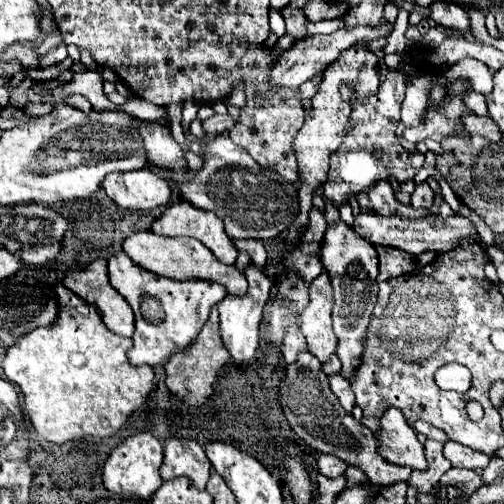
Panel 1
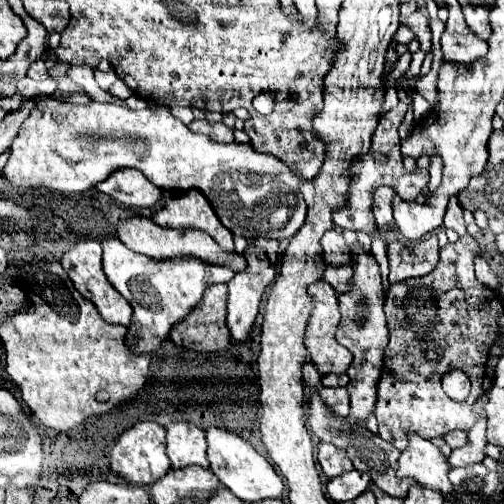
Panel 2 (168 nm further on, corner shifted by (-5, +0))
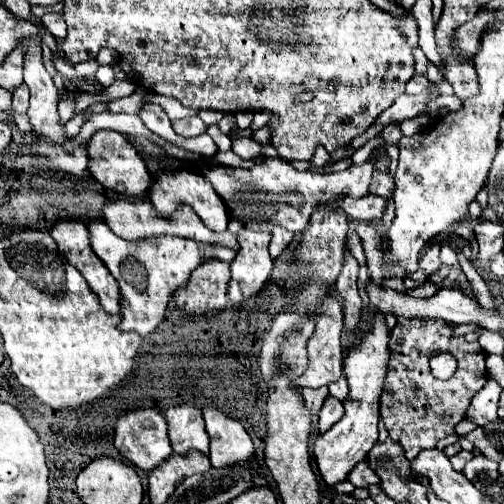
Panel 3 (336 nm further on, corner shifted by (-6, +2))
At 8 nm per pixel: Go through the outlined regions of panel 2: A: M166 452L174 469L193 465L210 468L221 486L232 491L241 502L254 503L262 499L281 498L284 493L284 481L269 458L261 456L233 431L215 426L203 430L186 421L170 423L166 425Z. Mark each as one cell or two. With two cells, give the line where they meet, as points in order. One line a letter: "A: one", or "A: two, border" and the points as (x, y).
A: two, border (206, 430), (206, 456), (210, 467)

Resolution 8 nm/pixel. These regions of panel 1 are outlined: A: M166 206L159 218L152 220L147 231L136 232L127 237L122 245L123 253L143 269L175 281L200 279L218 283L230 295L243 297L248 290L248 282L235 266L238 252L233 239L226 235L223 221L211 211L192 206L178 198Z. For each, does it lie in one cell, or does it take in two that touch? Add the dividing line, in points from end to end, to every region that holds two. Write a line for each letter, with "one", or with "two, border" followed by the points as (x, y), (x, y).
A: two, border (150, 228), (156, 234), (165, 237), (195, 238), (220, 261), (234, 265)

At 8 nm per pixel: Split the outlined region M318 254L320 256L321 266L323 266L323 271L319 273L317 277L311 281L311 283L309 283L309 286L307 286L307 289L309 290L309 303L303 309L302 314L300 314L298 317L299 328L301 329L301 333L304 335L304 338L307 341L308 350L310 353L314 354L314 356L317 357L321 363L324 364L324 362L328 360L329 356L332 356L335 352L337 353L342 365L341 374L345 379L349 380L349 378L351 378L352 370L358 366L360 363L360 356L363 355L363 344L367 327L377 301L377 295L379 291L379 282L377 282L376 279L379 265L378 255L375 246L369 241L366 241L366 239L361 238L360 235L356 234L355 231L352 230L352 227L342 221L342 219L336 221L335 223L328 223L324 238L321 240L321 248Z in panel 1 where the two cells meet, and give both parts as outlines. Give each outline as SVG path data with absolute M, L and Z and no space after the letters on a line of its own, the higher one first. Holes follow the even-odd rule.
M342 219L335 223L328 223L323 240L321 240L321 248L319 251L321 266L330 276L334 288L334 308L332 312L333 331L337 337L336 353L341 362L341 374L349 380L352 370L360 363L360 356L363 355L363 344L367 327L373 313L377 295L379 291L378 275L378 255L375 246L366 239L356 234L350 225L347 225Z
M326 270L319 273L307 289L309 303L298 317L299 328L310 353L324 364L337 348L332 319L334 288Z

